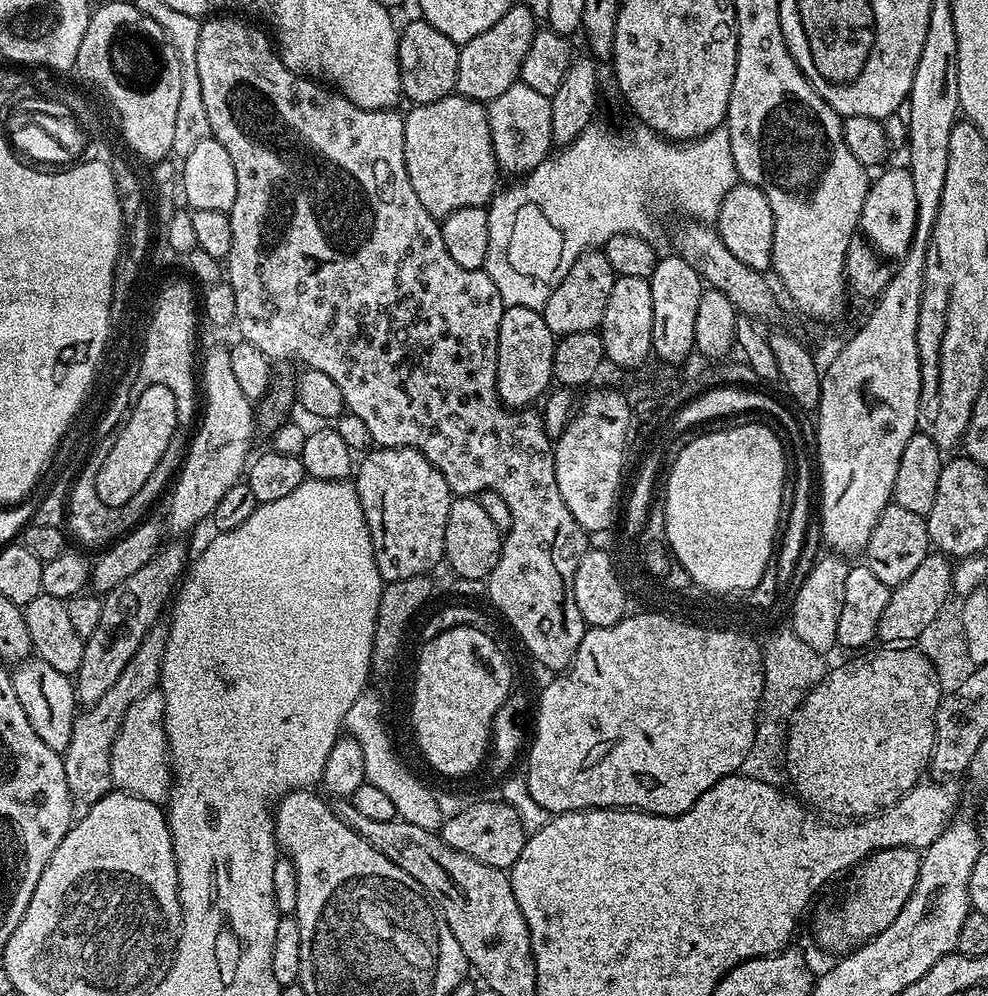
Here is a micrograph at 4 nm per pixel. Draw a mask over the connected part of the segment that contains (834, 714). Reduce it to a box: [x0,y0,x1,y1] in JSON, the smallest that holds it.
[785,646,942,818]

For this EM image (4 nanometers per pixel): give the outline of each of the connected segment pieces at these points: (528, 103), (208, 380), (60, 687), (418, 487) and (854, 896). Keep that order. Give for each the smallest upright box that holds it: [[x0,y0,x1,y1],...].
[[487,82,554,178],[166,347,257,534],[11,658,78,753],[354,447,453,582],[816,848,921,954]]

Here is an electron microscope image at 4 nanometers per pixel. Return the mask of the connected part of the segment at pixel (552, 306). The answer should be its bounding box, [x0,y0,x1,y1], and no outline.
[542,250,616,338]

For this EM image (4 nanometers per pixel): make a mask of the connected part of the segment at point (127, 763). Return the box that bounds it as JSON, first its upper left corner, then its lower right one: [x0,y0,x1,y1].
[110,690,172,805]

